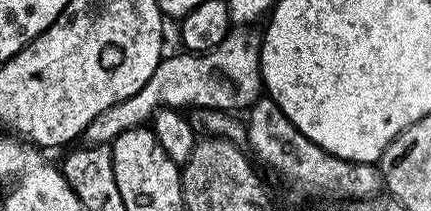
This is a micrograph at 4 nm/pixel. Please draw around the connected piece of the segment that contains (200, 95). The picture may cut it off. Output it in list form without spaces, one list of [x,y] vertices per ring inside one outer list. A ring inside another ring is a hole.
[[[244,27],[229,32],[224,42],[209,53],[179,51],[173,57],[165,56],[158,63],[154,75],[146,79],[142,91],[114,103],[114,107],[106,107],[102,115],[94,115],[92,122],[84,128],[83,140],[90,145],[109,144],[118,135],[141,128],[158,110],[165,107],[173,111],[183,110],[183,105],[192,105],[196,109],[247,110],[262,96],[261,42],[257,34],[255,37],[248,32],[252,31]]]

